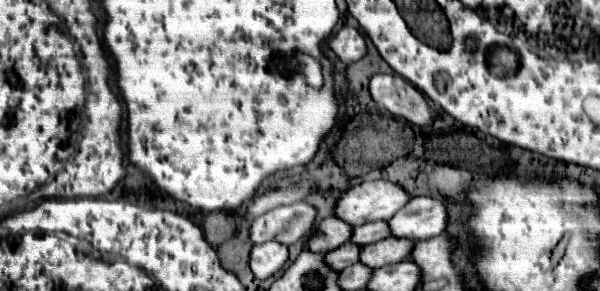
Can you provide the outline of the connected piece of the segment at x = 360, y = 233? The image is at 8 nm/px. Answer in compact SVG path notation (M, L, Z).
M376 221L376 223L366 223L366 225L360 225L360 227L354 227L350 243L356 243L356 245L362 247L362 245L370 245L370 243L376 243L380 239L386 239L386 237L390 237L388 223Z

